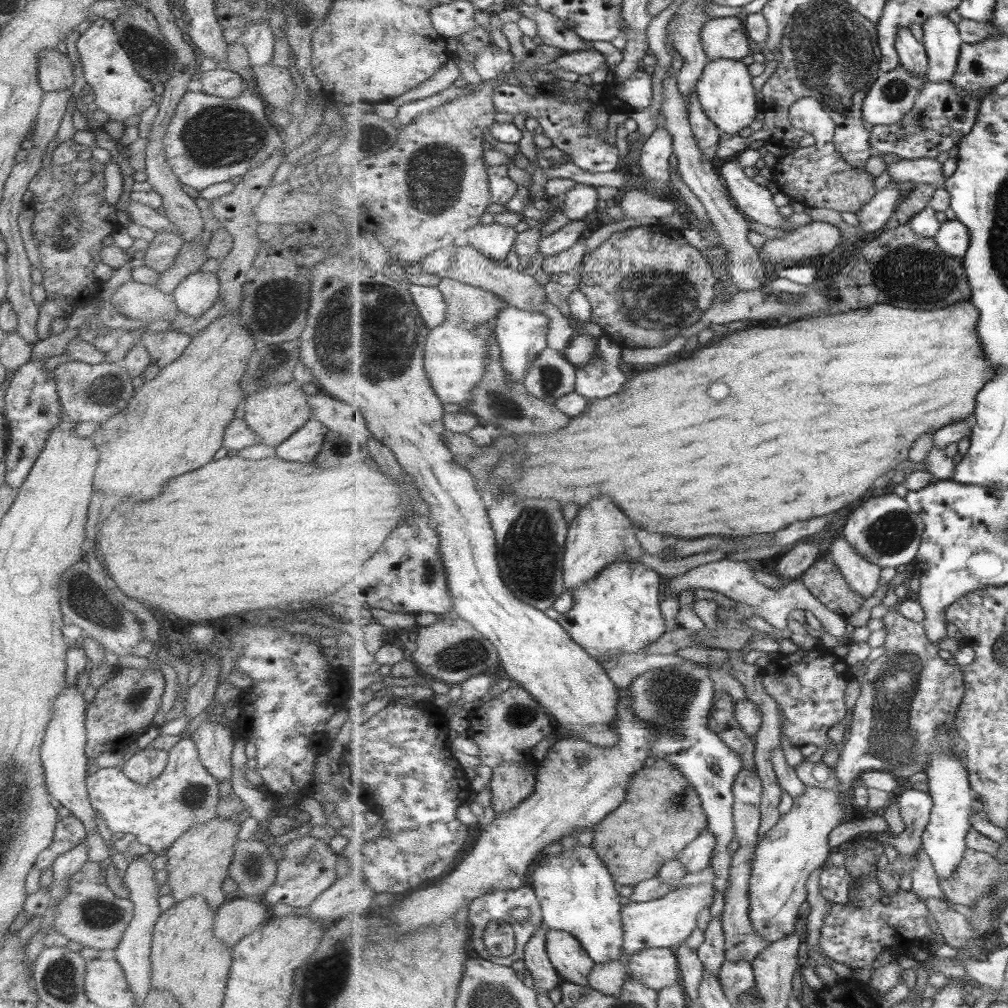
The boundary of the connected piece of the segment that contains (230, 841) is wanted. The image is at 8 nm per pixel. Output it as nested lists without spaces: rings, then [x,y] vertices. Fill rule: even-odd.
[[[216,817],[183,832],[167,847],[164,852],[167,856],[164,869],[168,872],[166,881],[175,903],[191,895],[201,895],[212,909],[216,909],[225,900],[226,893],[221,889],[221,882],[228,876],[228,866],[240,828],[240,824],[232,819]]]

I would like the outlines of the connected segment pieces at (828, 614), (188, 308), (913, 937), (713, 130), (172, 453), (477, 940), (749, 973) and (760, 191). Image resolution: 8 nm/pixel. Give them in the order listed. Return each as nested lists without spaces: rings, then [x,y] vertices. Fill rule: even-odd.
[[[722,558],[717,562],[710,562],[704,564],[686,572],[671,577],[671,590],[665,590],[666,596],[661,601],[661,615],[665,626],[667,626],[666,632],[676,629],[678,623],[675,619],[675,615],[678,610],[678,595],[681,590],[687,590],[687,588],[707,588],[707,590],[714,590],[720,592],[724,596],[732,599],[734,602],[746,602],[750,604],[758,616],[761,616],[773,627],[778,629],[784,629],[789,624],[789,614],[793,610],[809,610],[822,624],[824,630],[837,638],[842,638],[845,642],[845,646],[851,645],[851,639],[847,634],[847,621],[844,616],[833,612],[830,608],[827,608],[810,590],[803,584],[803,581],[791,581],[787,582],[781,589],[774,589],[761,584],[757,578],[755,578],[755,572],[753,567],[745,561],[729,560],[729,558]]]
[[[198,271],[181,280],[172,295],[179,313],[201,316],[218,300],[218,278],[215,273]]]
[[[871,871],[857,884],[850,887],[850,899],[845,904],[834,904],[825,918],[820,936],[820,950],[827,958],[847,966],[849,969],[867,969],[887,950],[892,950],[893,958],[905,955],[911,948],[925,948],[928,954],[943,958],[956,958],[960,951],[948,944],[941,946],[933,940],[934,931],[929,924],[932,912],[926,903],[914,893],[898,888],[885,904],[882,898],[887,894],[879,882],[879,872]]]
[[[695,91],[690,96],[688,111],[690,114],[692,129],[701,150],[703,150],[710,160],[713,157],[717,157],[716,150],[722,130],[718,128],[707,114],[705,114],[704,108],[699,100],[698,91]]]
[[[239,308],[234,313],[217,317],[203,330],[191,337],[191,342],[177,359],[157,371],[155,378],[134,389],[127,404],[109,420],[99,422],[93,442],[99,448],[99,464],[95,468],[93,488],[103,490],[107,496],[101,504],[101,514],[107,514],[109,506],[119,502],[119,496],[153,498],[165,484],[165,480],[183,472],[195,470],[207,464],[213,454],[222,447],[224,430],[233,420],[233,412],[244,400],[240,382],[251,353],[258,346],[251,333],[239,322]]]
[[[523,886],[517,890],[497,890],[491,891],[489,894],[484,894],[481,898],[474,900],[468,905],[468,924],[470,929],[469,946],[480,956],[488,961],[494,961],[495,964],[510,967],[515,960],[524,960],[526,944],[530,941],[533,932],[545,926],[542,913],[542,903],[538,899],[537,893],[533,887]],[[526,906],[529,909],[527,922],[518,923],[514,917],[514,910]],[[491,920],[499,920],[509,923],[515,930],[515,951],[508,957],[497,957],[491,955],[485,944],[483,944],[483,932],[487,928],[487,924]]]
[[[727,960],[721,968],[721,982],[727,998],[737,1005],[739,994],[748,992],[756,986],[753,963],[748,960]]]
[[[737,158],[726,160],[719,170],[724,178],[732,203],[748,220],[781,229],[787,216],[779,212],[773,202],[773,194],[766,186],[760,186],[743,172]]]

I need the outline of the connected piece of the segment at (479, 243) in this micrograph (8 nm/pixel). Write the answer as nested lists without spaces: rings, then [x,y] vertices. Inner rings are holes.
[[[492,223],[474,226],[466,233],[464,240],[482,254],[505,262],[513,250],[517,236],[515,228]]]

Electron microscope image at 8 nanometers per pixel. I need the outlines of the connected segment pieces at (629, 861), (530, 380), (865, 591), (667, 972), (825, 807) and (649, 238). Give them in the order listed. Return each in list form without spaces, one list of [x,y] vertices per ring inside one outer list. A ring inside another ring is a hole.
[[[651,756],[646,767],[632,778],[625,802],[593,828],[591,845],[610,869],[615,882],[634,887],[657,877],[663,866],[678,859],[709,824],[702,797],[681,769],[669,760]]]
[[[547,348],[533,363],[523,383],[531,394],[555,405],[560,398],[576,390],[577,371],[565,354]]]
[[[844,534],[831,543],[829,557],[838,565],[850,587],[863,598],[871,598],[881,586],[881,567],[858,552]]]
[[[644,948],[625,961],[629,966],[628,973],[657,992],[681,983],[678,956],[671,948]]]
[[[806,786],[806,791],[794,799],[793,808],[787,814],[782,815],[779,825],[769,831],[765,840],[758,844],[750,878],[750,917],[755,930],[770,943],[781,941],[796,932],[799,908],[807,900],[805,884],[809,880],[809,874],[827,866],[827,858],[832,852],[831,833],[844,822],[844,802],[837,789]]]
[[[660,223],[612,234],[599,248],[585,255],[580,271],[583,281],[579,288],[592,304],[592,322],[602,326],[615,344],[629,349],[667,345],[673,338],[697,324],[719,295],[715,290],[715,284],[719,283],[719,273],[715,273],[710,260],[683,238],[682,230],[667,228]]]

